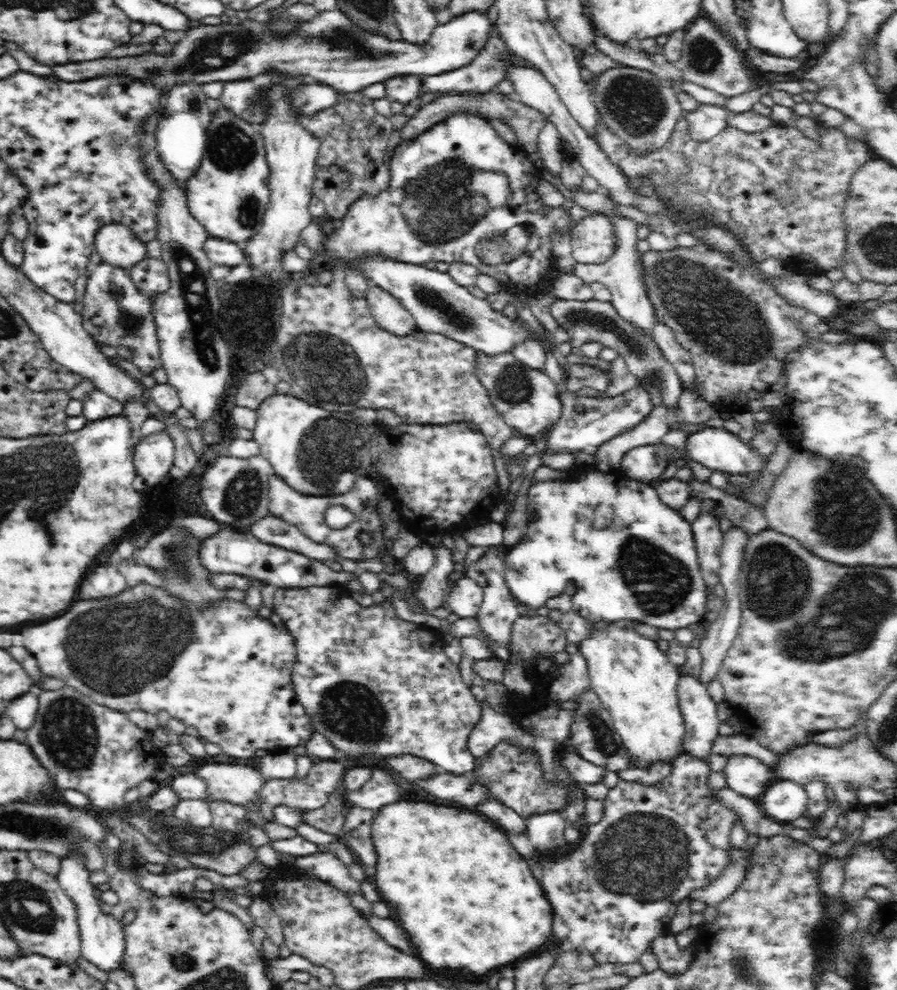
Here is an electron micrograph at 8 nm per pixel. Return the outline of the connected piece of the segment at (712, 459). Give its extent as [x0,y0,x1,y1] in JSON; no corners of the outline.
[687,427,767,476]

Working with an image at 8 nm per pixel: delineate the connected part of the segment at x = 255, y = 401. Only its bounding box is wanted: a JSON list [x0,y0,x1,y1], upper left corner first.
[236,372,276,409]

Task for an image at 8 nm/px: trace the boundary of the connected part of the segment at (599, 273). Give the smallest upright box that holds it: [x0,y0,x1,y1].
[572,217,658,341]

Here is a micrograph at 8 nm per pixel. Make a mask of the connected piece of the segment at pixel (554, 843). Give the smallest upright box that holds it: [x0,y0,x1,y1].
[526,810,566,852]

